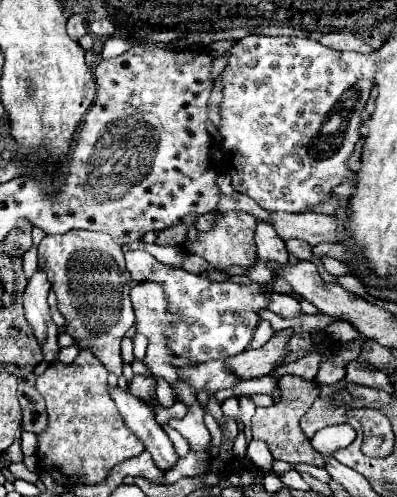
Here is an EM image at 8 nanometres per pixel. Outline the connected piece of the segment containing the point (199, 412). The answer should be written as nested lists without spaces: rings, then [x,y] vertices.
[[[180,387],[180,401],[184,401],[188,405],[188,415],[184,419],[170,419],[168,425],[172,429],[176,429],[186,441],[192,441],[192,451],[196,453],[198,461],[212,459],[212,455],[210,455],[212,437],[204,423],[204,409],[200,407],[196,395],[188,395],[188,391],[184,391],[184,387]]]

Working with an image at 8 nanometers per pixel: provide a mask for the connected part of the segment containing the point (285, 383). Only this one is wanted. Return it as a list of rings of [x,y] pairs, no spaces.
[[[284,375],[278,381],[278,387],[280,387],[280,393],[282,393],[280,403],[272,405],[272,407],[264,407],[264,409],[258,407],[256,409],[256,413],[252,417],[252,423],[250,423],[252,437],[264,441],[270,447],[272,457],[278,459],[278,461],[286,461],[286,463],[292,463],[292,465],[294,463],[310,463],[310,465],[316,465],[316,467],[324,467],[322,455],[312,449],[310,441],[304,437],[304,433],[302,433],[302,429],[298,425],[300,417],[312,407],[312,403],[320,395],[318,383],[306,381],[306,379],[296,377],[296,375]]]

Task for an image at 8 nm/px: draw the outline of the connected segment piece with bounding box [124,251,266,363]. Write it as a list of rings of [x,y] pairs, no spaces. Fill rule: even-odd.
[[[126,251],[124,255],[126,267],[132,273],[134,281],[160,283],[168,297],[168,311],[178,315],[178,321],[170,323],[164,331],[168,347],[176,357],[186,359],[190,363],[206,363],[212,359],[226,359],[248,349],[252,333],[260,321],[258,313],[266,309],[264,285],[240,285],[234,281],[214,283],[206,277],[192,275],[180,267],[162,265],[146,251]]]

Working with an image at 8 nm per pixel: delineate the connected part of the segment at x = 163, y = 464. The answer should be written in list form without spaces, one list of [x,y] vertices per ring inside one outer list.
[[[108,387],[114,403],[118,405],[122,419],[126,427],[144,443],[144,449],[152,455],[156,467],[160,471],[170,471],[176,467],[176,461],[180,459],[174,451],[172,441],[164,433],[164,429],[156,423],[152,411],[134,395],[130,395],[126,389],[120,387]]]

